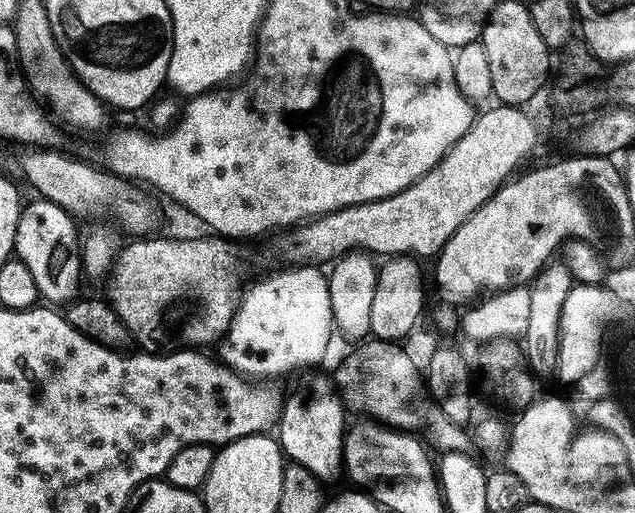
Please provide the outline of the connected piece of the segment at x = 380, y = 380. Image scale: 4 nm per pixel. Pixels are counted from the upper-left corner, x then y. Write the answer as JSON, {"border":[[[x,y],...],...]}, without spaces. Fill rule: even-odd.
{"border":[[[371,340],[366,344],[360,345],[356,349],[360,350],[336,374],[333,374],[333,381],[344,403],[352,411],[354,411],[353,409],[360,410],[363,413],[360,415],[366,416],[368,419],[382,425],[389,426],[392,430],[404,432],[427,430],[428,436],[431,437],[432,443],[430,442],[430,445],[432,447],[435,445],[439,452],[443,454],[461,453],[470,455],[472,453],[471,450],[473,450],[472,435],[464,427],[455,426],[443,415],[442,410],[433,404],[432,399],[425,393],[425,378],[421,373],[421,366],[419,370],[418,364],[402,350],[403,348],[402,345],[393,342],[380,342],[378,340]]]}

